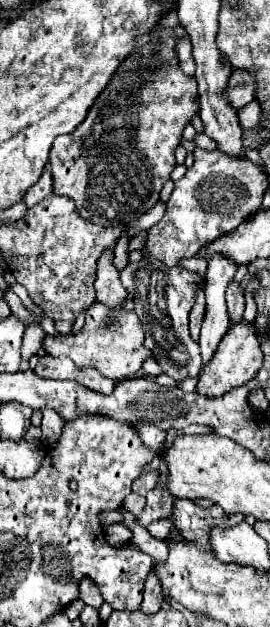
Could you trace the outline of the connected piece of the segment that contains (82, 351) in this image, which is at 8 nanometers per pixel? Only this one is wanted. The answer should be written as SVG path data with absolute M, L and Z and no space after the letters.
M94 301L94 305L86 311L86 325L78 333L46 337L44 349L54 357L70 357L78 367L94 367L110 379L134 377L142 369L144 361L152 357L152 353L144 347L144 331L136 313L122 309L114 311L112 319L108 307L100 301Z

